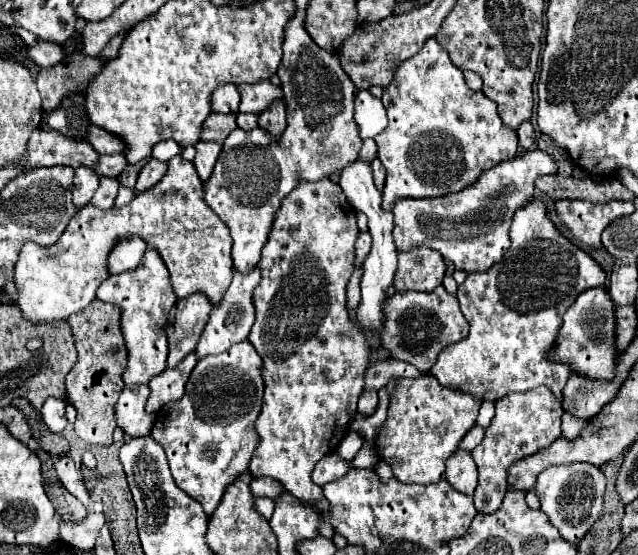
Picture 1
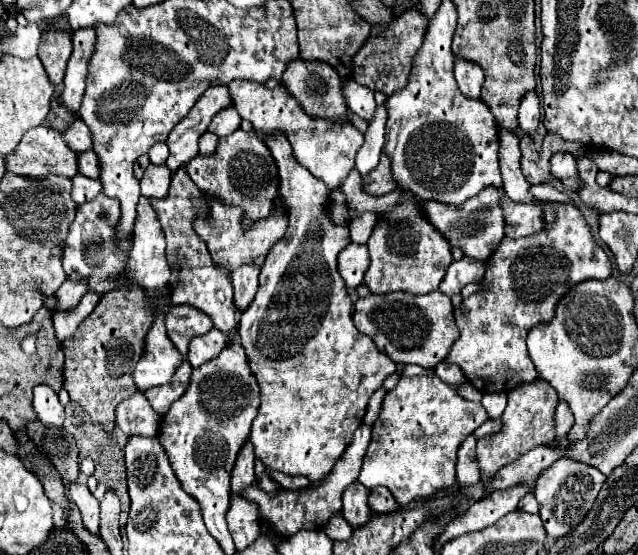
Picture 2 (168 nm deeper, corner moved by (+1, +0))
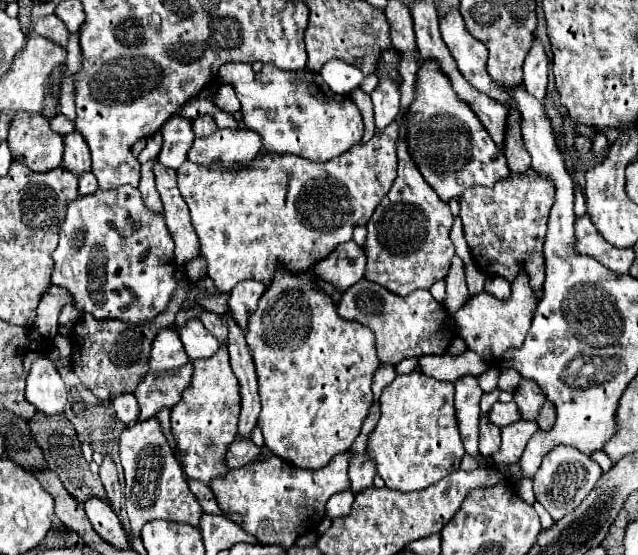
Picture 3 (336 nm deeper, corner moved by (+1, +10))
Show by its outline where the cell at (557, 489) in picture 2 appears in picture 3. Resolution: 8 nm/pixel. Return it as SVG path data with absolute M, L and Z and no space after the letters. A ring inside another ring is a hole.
M559 445L557 449L551 449L533 479L533 491L537 495L537 501L549 511L553 521L559 521L567 513L575 511L581 501L589 495L589 491L595 487L599 477L603 475L603 469L585 453L579 453L579 449Z

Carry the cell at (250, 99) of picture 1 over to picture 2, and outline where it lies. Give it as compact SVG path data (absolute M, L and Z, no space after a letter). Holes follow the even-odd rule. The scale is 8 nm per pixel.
M233 81L227 85L233 107L241 115L241 119L247 119L253 125L253 131L261 135L281 133L289 139L293 147L293 157L299 165L303 165L311 175L321 179L329 189L339 187L349 171L355 167L355 155L361 149L363 133L355 129L351 123L329 123L329 119L309 119L301 107L297 107L297 101L285 85L277 85L275 89L267 89L259 83L249 81Z

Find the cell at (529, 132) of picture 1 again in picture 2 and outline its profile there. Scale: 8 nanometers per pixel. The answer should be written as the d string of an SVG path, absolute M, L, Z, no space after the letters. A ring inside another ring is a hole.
M527 91L519 105L519 127L527 135L533 135L539 121L541 121L541 101L535 91Z

